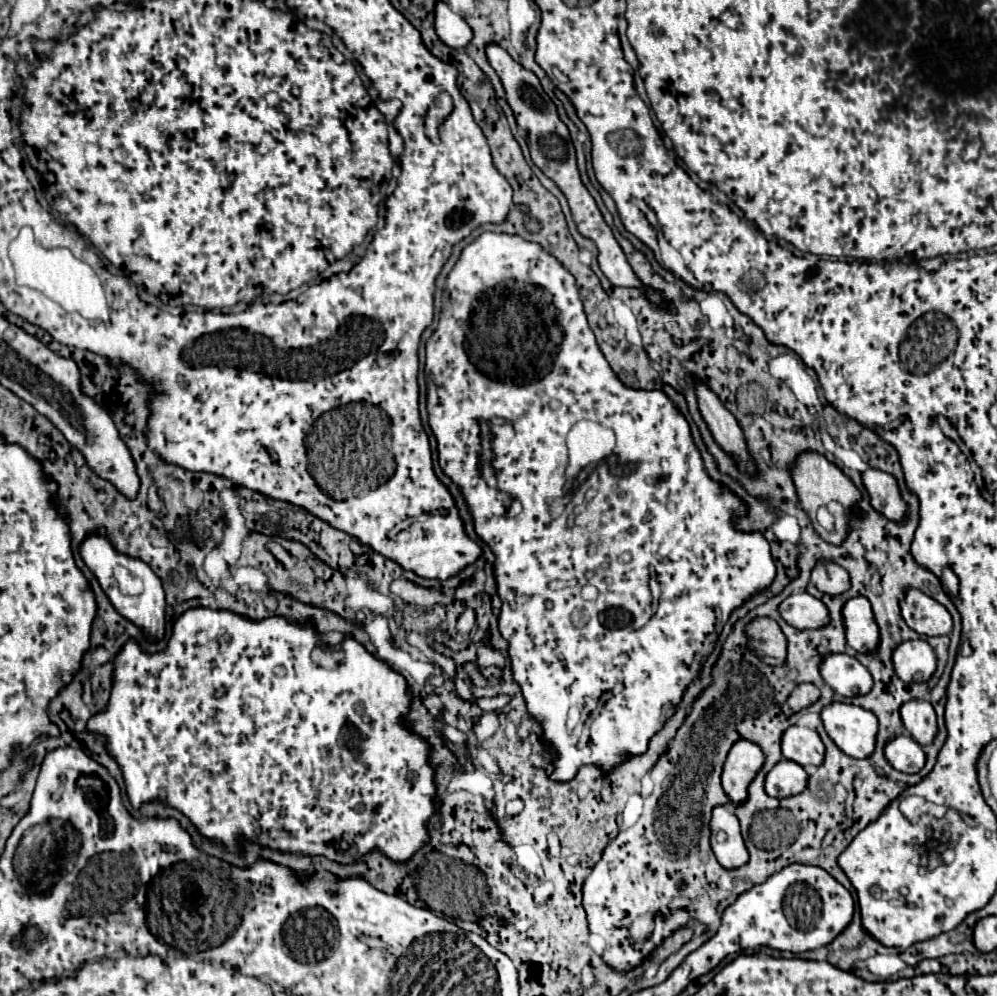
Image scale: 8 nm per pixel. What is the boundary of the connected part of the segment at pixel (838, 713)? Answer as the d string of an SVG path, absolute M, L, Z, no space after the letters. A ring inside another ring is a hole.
M832 703L822 711L830 739L850 757L866 759L874 753L878 719L874 713L846 703Z

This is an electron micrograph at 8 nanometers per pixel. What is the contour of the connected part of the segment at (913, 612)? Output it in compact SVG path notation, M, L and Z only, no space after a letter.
M908 589L902 601L902 617L910 629L920 635L948 635L952 631L952 615L936 599L918 589Z

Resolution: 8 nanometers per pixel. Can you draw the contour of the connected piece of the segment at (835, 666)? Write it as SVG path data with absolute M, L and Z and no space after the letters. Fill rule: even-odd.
M840 653L840 655L830 655L822 659L820 673L824 681L844 697L856 697L856 695L866 695L870 693L874 681L868 669L852 655Z

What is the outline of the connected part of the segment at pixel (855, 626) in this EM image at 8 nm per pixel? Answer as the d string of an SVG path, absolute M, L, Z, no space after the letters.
M854 597L846 601L842 615L848 645L858 653L874 653L880 645L880 631L870 601L866 597Z

